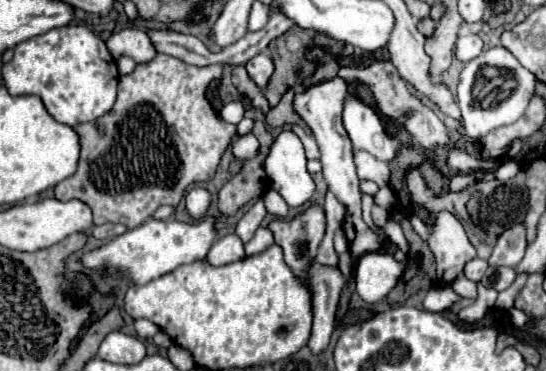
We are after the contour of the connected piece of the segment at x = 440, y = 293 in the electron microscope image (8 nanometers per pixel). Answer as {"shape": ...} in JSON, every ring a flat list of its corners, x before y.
{"shape":[[449,284,447,286,435,286,427,292,423,306,431,312,443,312,443,310,451,308,457,300,459,300,459,296,455,294,455,290]]}

